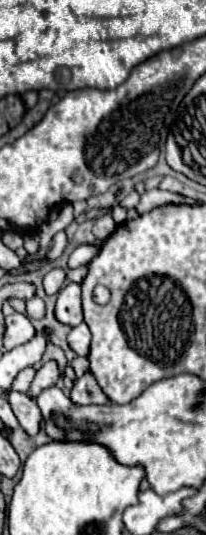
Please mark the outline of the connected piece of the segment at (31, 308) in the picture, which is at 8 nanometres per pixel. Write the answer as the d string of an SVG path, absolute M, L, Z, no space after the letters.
M34 295L32 299L26 301L26 315L28 315L30 319L42 319L44 313L46 313L44 301L42 301L38 295Z

